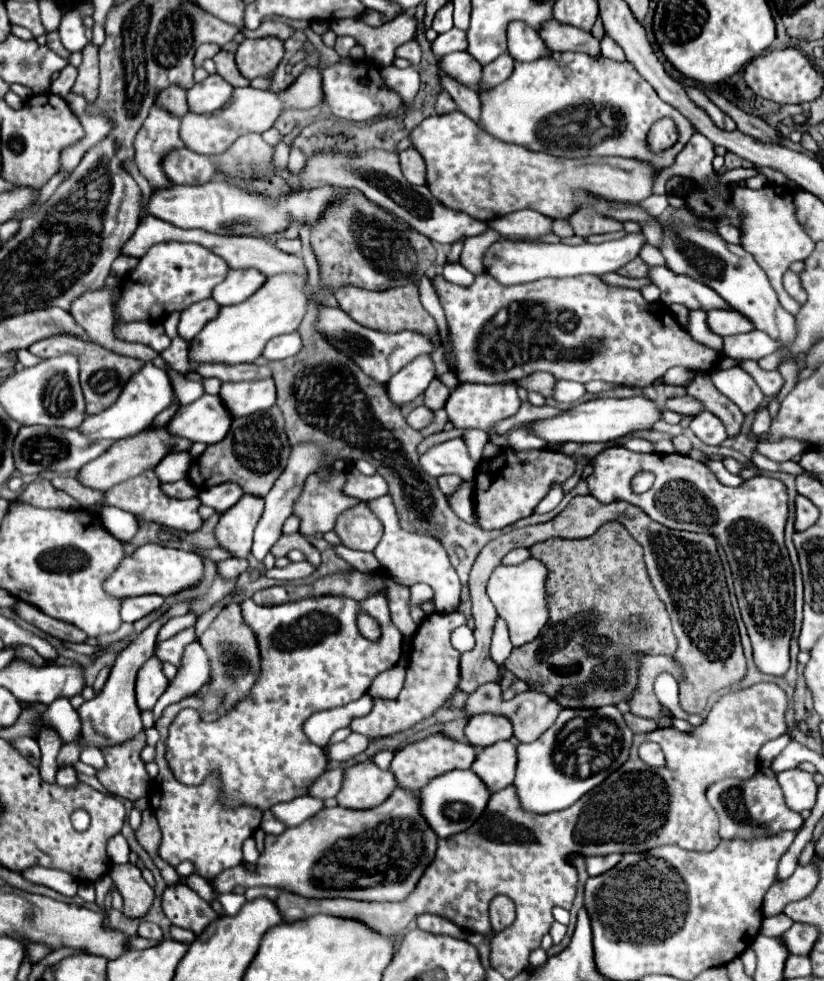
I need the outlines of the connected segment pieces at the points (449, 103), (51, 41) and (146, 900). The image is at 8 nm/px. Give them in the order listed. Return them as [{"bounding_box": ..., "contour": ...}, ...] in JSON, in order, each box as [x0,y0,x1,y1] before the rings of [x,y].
[{"bounding_box":[436,90,456,114],"contour":[[[440,90],[438,98],[436,98],[436,114],[448,114],[456,110],[456,102],[448,96],[448,92]]]},{"bounding_box":[46,30,70,58],"contour":[[[54,30],[54,32],[48,32],[46,34],[46,38],[48,38],[48,48],[52,48],[56,54],[60,54],[62,58],[68,58],[70,54],[66,52],[66,48],[60,44],[60,36],[58,36],[58,30]]]},{"bounding_box":[110,864,154,918],"contour":[[[112,864],[110,876],[116,876],[116,888],[124,898],[124,914],[130,918],[144,916],[154,900],[154,890],[142,878],[142,872],[134,864]]]}]

